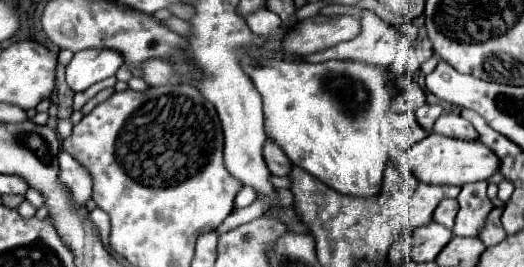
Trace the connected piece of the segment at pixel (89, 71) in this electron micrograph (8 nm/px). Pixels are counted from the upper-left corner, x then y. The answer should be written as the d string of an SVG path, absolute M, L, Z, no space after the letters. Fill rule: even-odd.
M88 48L76 52L66 68L66 82L74 92L82 92L96 82L114 76L122 62L124 62L122 54L110 48L104 50Z

